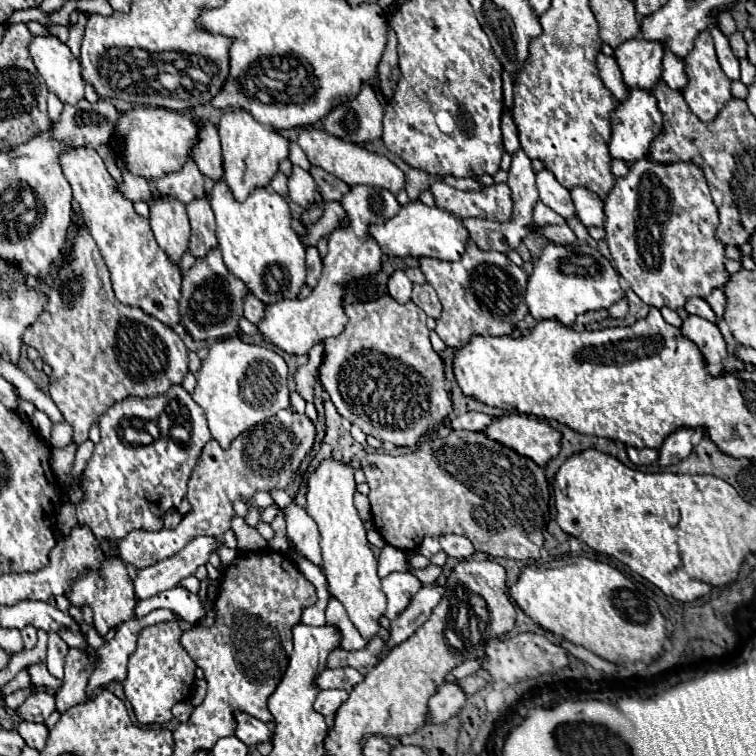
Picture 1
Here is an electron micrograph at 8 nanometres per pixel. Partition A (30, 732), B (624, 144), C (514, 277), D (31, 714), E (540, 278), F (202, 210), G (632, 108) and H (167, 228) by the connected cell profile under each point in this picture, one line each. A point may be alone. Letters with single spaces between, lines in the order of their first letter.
A
B G
C
D
E
F
H

